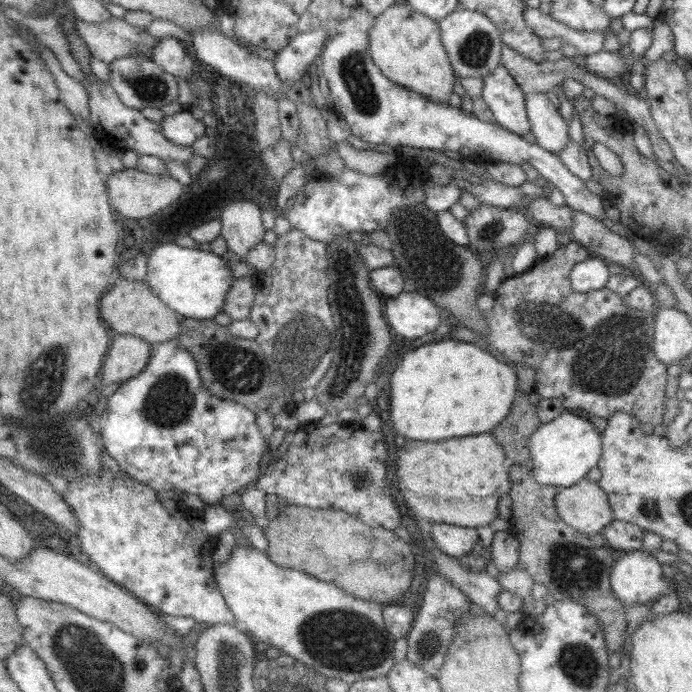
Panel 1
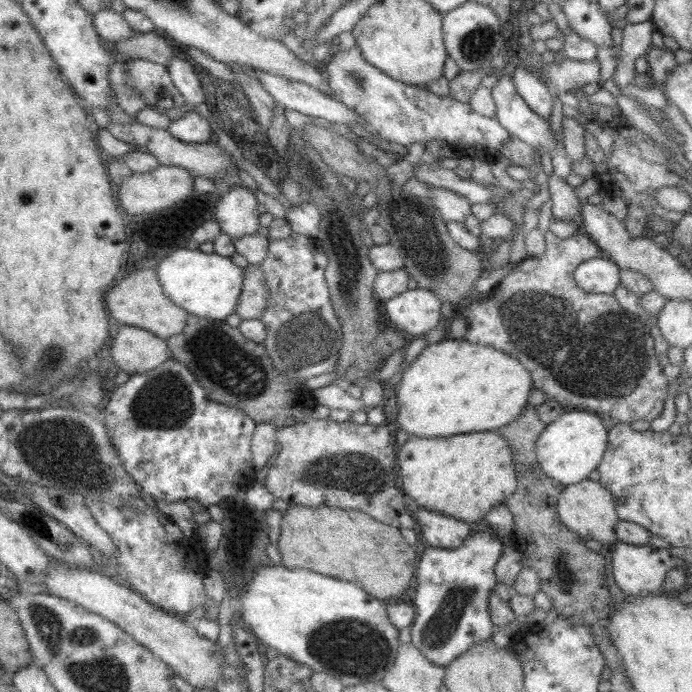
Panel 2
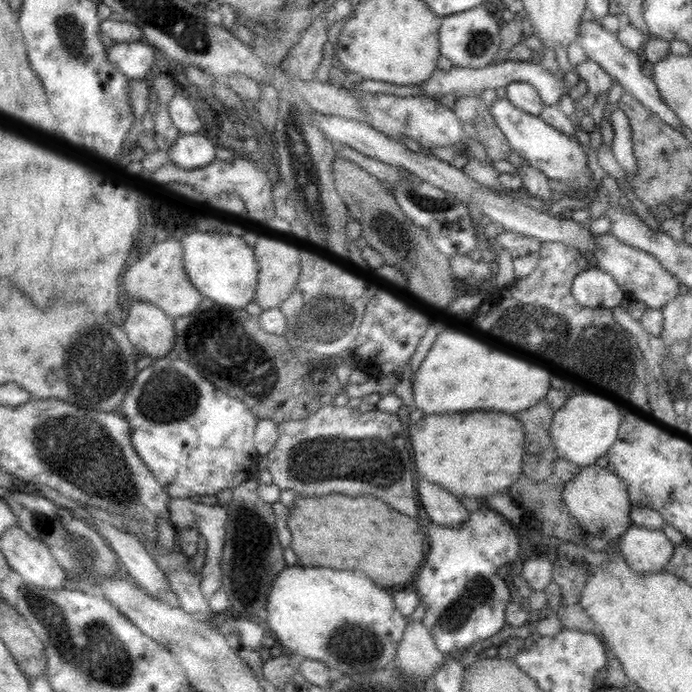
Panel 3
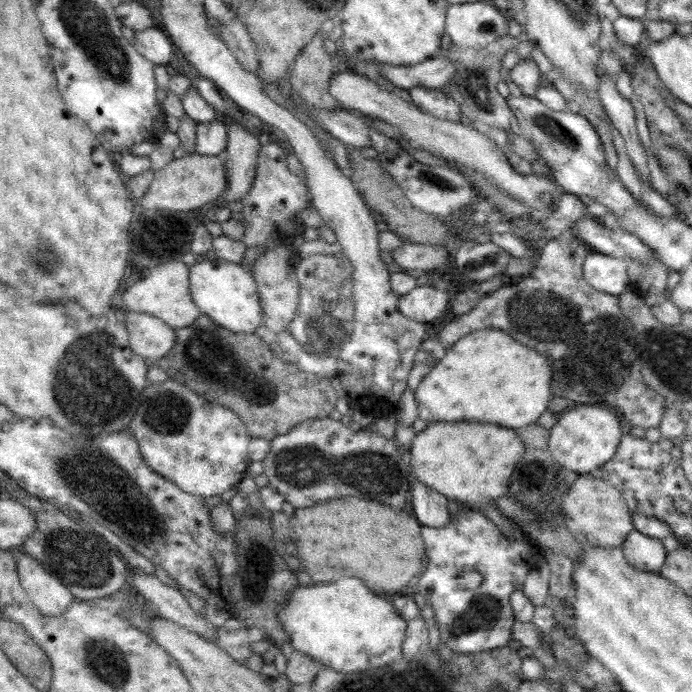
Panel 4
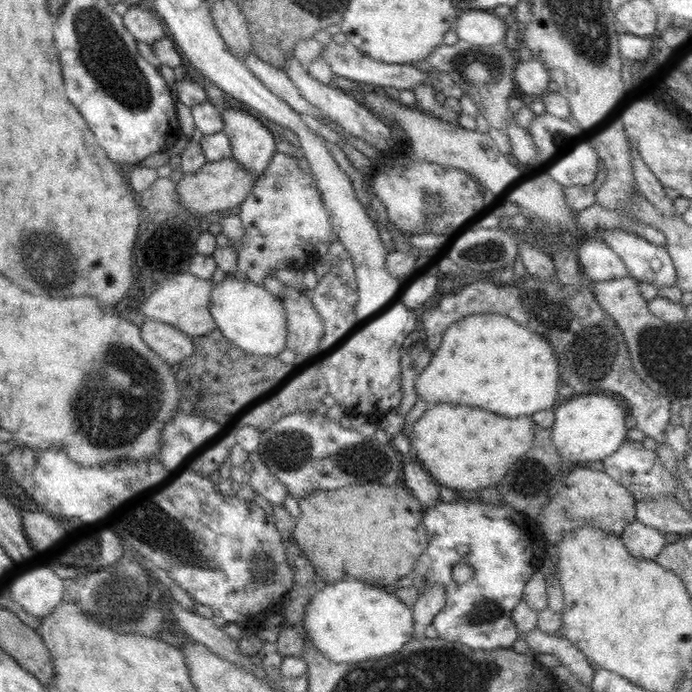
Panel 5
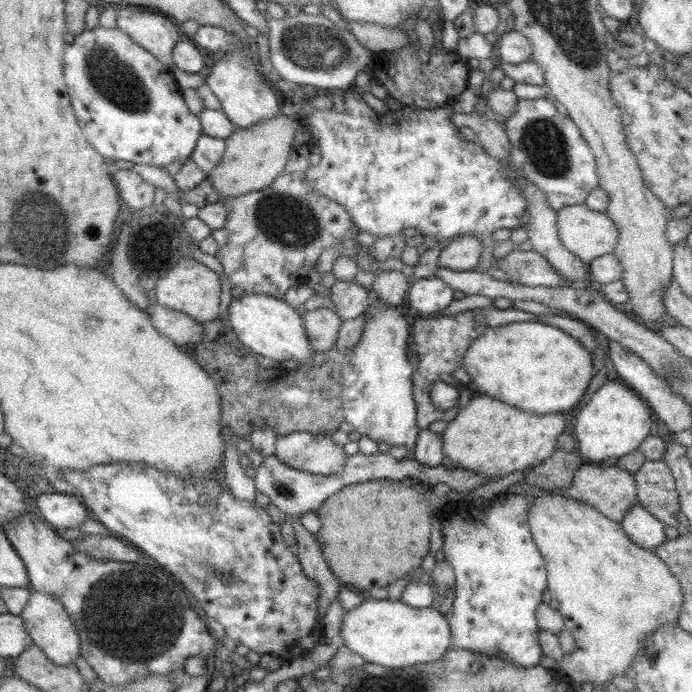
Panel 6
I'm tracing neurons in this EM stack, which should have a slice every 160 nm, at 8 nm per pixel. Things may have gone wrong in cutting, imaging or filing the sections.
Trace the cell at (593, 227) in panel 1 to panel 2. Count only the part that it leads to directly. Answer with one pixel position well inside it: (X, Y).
(565, 206)

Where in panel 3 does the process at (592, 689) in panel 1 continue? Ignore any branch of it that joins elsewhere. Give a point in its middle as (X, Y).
(565, 666)

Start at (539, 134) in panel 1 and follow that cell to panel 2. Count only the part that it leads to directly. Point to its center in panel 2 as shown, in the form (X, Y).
(538, 98)

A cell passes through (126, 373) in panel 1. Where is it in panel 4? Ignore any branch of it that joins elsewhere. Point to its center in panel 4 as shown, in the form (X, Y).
(148, 337)

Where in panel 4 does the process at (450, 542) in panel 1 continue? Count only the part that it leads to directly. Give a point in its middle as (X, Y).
(432, 511)

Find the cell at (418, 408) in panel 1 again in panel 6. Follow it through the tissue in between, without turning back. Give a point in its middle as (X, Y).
(529, 365)

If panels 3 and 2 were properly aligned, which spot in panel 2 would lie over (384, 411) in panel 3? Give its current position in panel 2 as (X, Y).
(377, 426)

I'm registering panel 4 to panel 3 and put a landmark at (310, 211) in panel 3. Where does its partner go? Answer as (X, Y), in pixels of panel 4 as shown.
(318, 193)

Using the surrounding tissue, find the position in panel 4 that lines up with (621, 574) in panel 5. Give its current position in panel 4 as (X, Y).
(624, 578)

